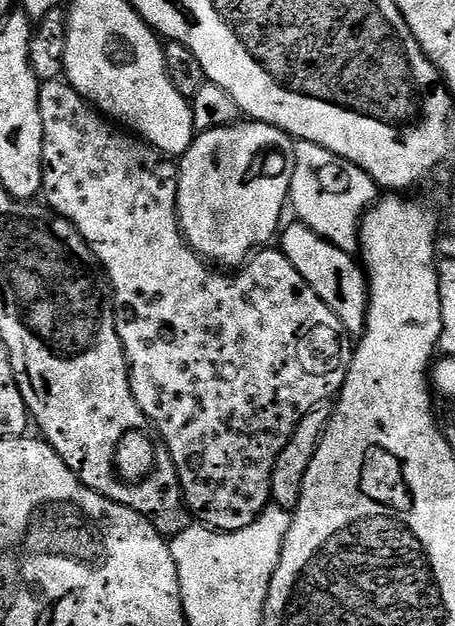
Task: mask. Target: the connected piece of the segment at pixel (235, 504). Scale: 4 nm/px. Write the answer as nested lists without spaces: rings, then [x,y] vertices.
[[[60,78],[41,83],[40,113],[44,135],[43,199],[47,207],[76,227],[78,234],[82,234],[82,238],[91,246],[100,267],[108,274],[108,282],[112,285],[116,302],[118,338],[122,338],[122,346],[128,359],[128,377],[132,393],[136,405],[142,410],[142,414],[146,414],[148,424],[160,431],[159,439],[170,450],[170,458],[174,458],[180,489],[184,495],[184,507],[199,523],[218,532],[242,530],[253,524],[260,517],[260,513],[269,507],[272,499],[274,462],[278,462],[278,454],[286,450],[286,442],[290,442],[294,430],[298,430],[298,422],[302,422],[302,418],[319,404],[331,401],[344,385],[352,361],[353,341],[342,322],[338,322],[334,310],[330,310],[330,306],[326,306],[326,302],[322,302],[322,298],[314,294],[306,278],[302,278],[302,274],[294,270],[294,266],[284,257],[283,252],[275,247],[268,246],[257,251],[235,274],[225,274],[201,258],[184,239],[184,233],[180,230],[180,217],[176,214],[180,181],[177,165],[165,156],[159,147],[129,134],[123,127],[105,118],[87,100],[83,100],[71,84]]]

